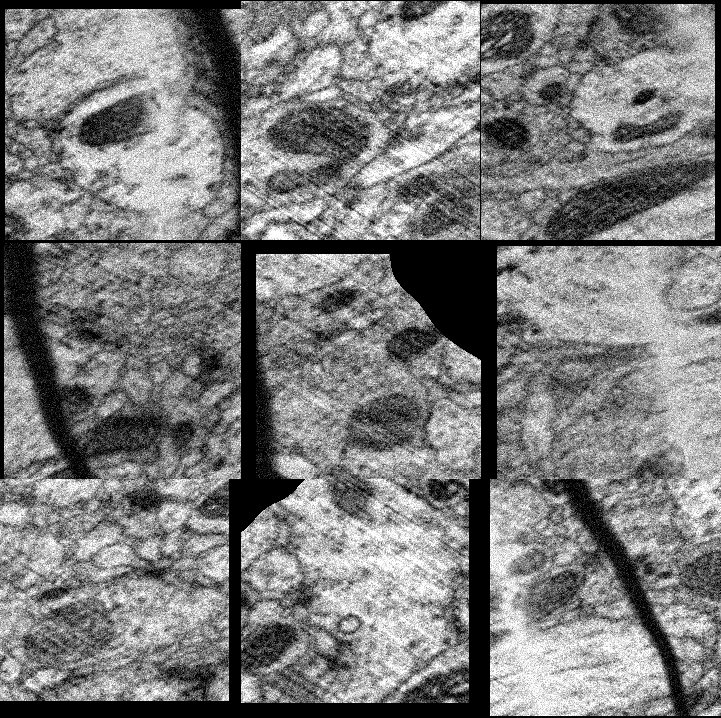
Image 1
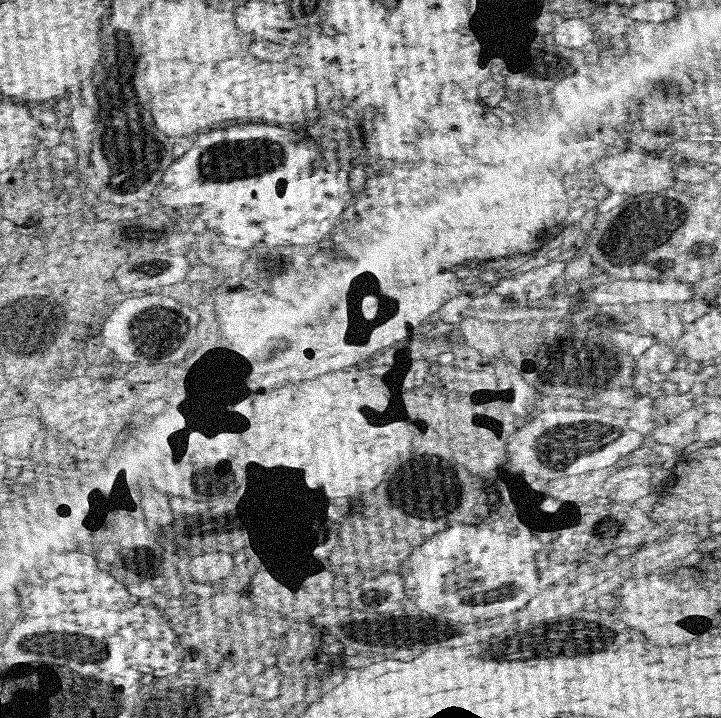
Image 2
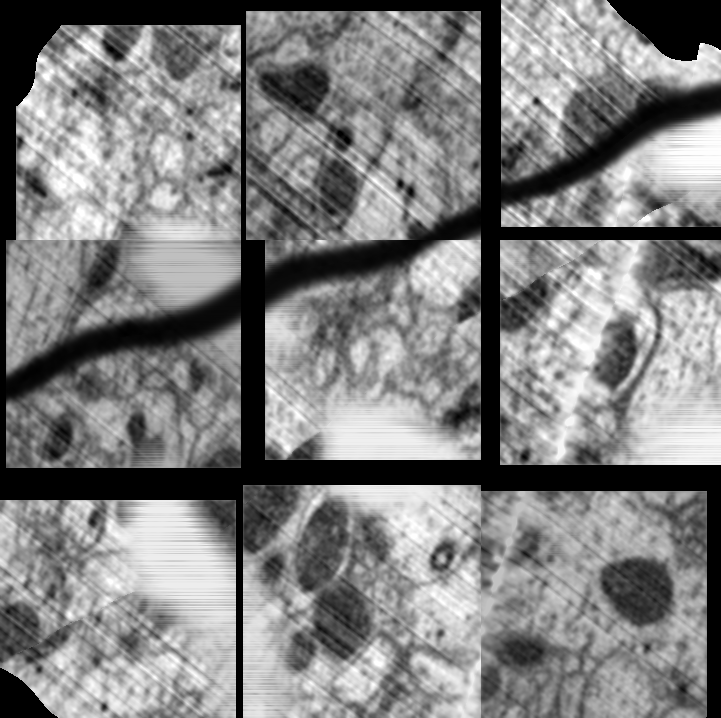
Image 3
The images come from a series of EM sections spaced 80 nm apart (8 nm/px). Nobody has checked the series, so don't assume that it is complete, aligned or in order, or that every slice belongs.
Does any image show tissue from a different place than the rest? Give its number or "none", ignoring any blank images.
none

